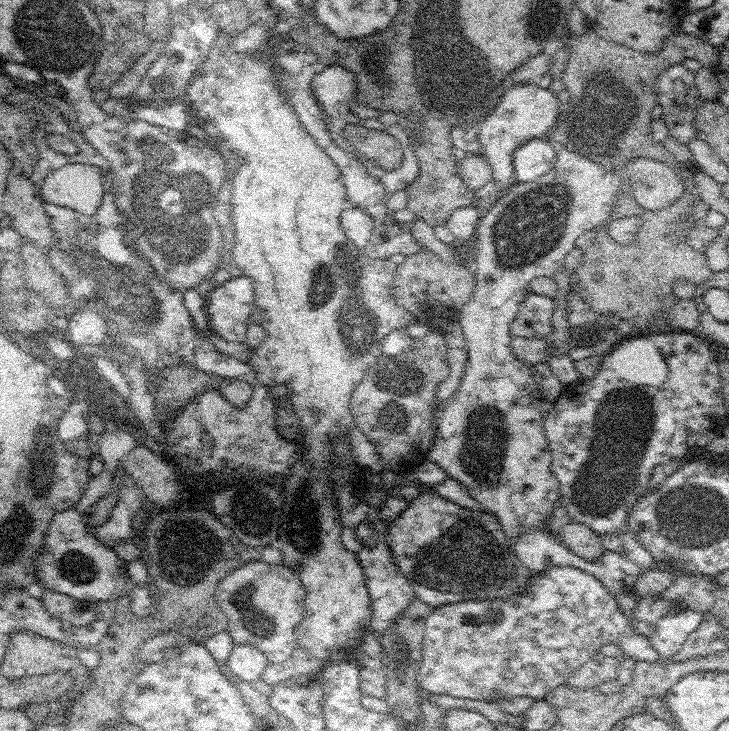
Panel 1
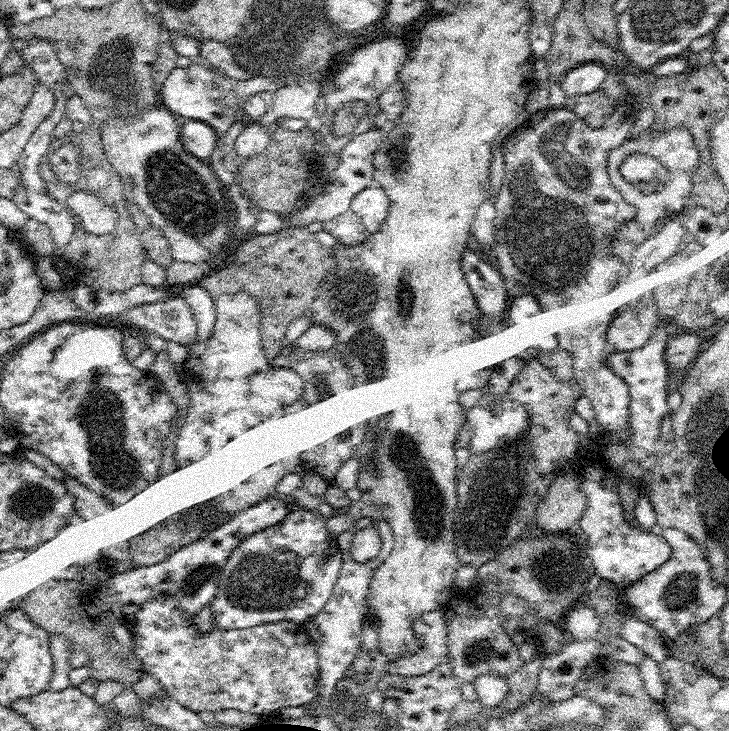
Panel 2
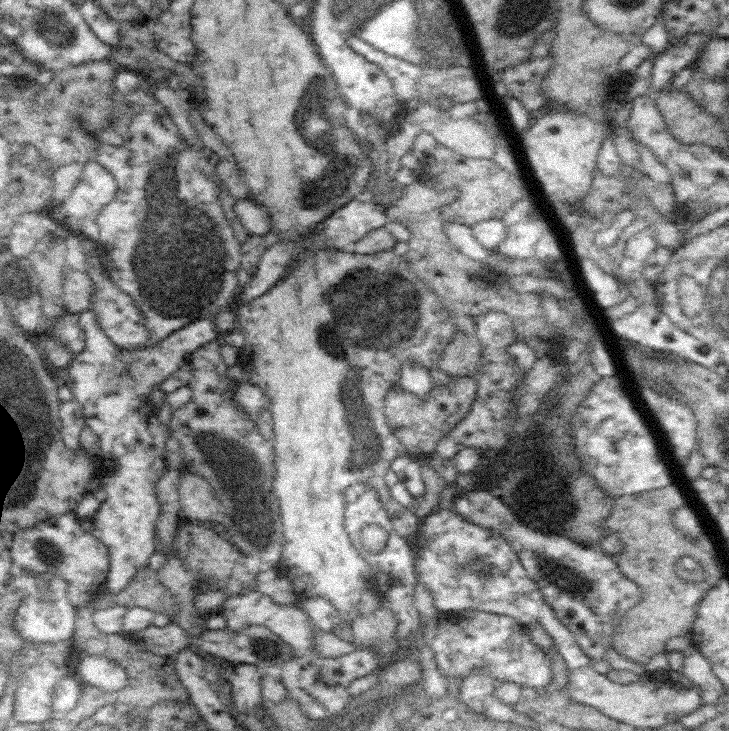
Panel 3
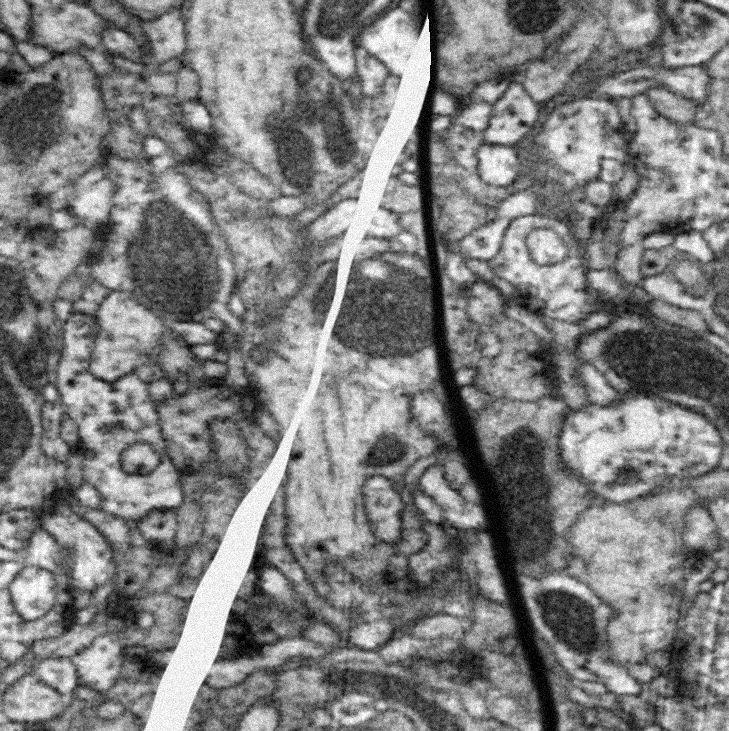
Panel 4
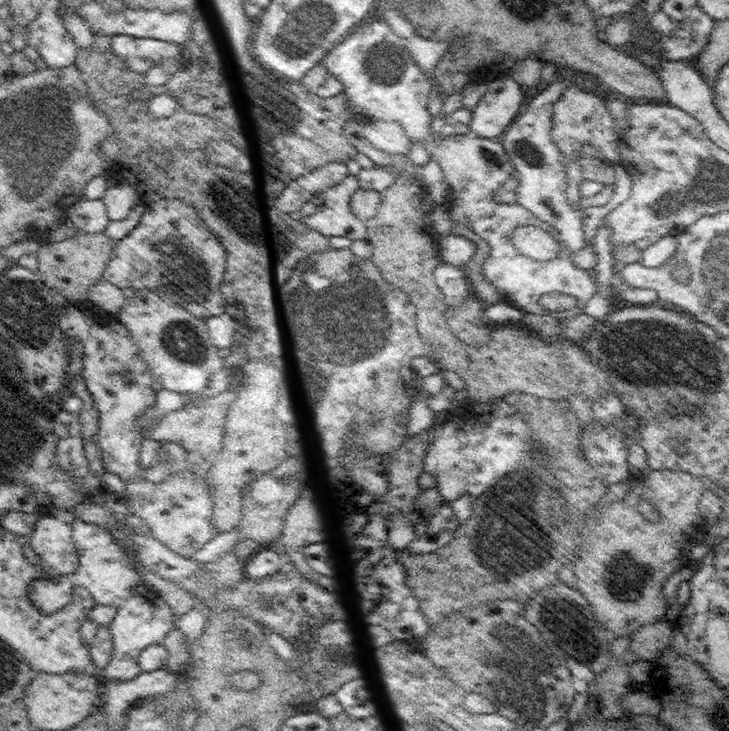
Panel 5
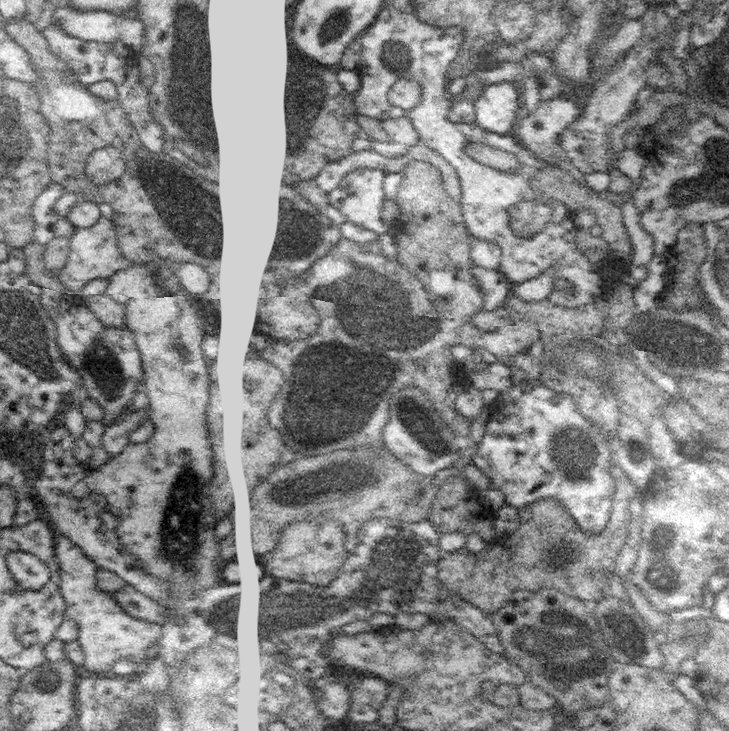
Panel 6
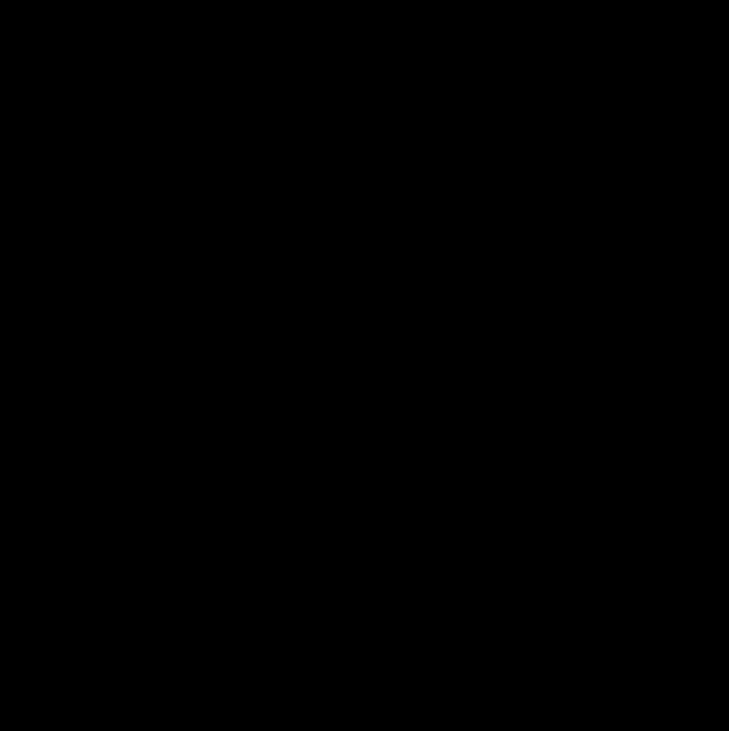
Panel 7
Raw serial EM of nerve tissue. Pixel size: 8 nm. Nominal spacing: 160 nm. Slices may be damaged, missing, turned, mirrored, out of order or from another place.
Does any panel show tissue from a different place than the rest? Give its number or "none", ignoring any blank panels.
none

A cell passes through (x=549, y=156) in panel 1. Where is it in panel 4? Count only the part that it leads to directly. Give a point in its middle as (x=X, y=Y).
(x=499, y=165)

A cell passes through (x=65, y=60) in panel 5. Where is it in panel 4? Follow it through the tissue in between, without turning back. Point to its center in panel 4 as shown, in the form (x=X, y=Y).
(x=14, y=10)

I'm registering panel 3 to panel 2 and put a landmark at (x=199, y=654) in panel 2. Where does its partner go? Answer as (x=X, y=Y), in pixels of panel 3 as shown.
(x=546, y=636)

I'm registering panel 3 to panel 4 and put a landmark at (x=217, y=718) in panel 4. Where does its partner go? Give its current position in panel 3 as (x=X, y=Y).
(x=193, y=710)

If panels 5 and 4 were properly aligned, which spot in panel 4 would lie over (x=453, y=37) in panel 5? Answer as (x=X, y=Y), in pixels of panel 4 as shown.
(x=452, y=43)

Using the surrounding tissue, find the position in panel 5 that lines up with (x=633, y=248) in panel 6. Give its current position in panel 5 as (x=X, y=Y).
(x=620, y=252)

